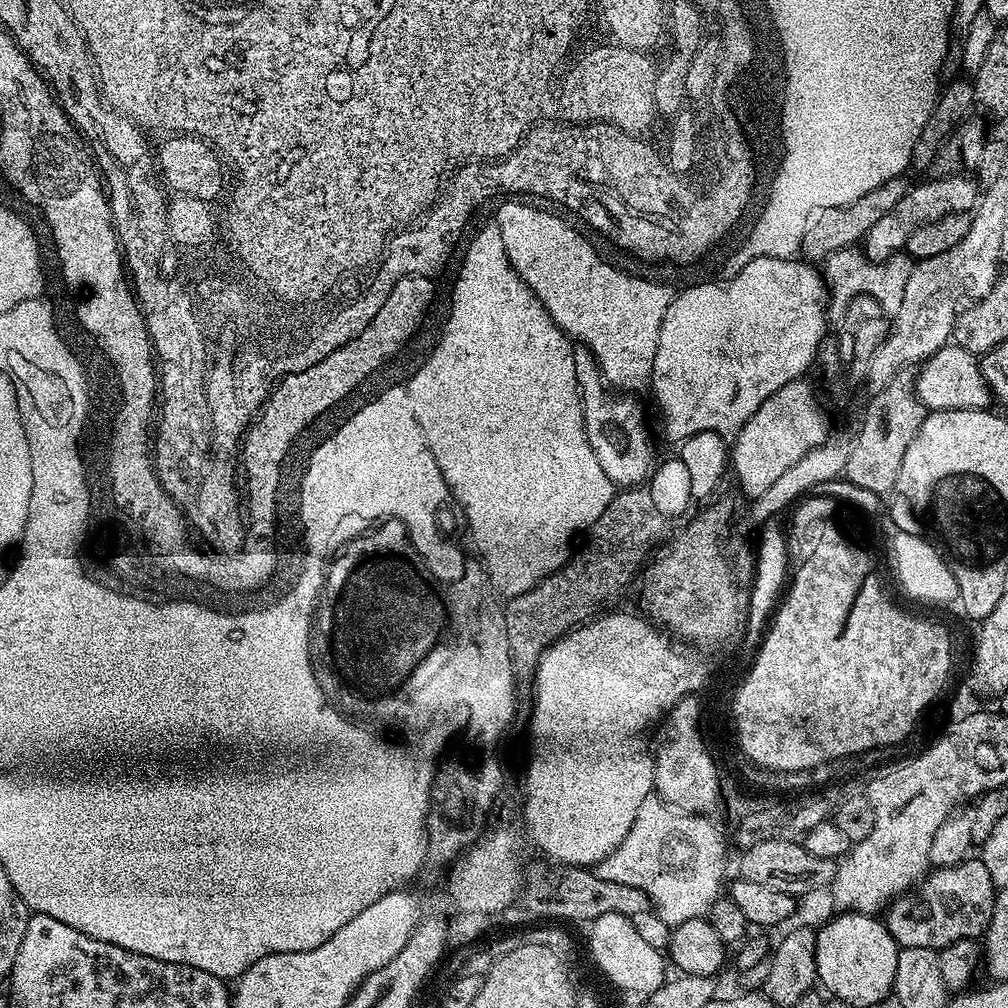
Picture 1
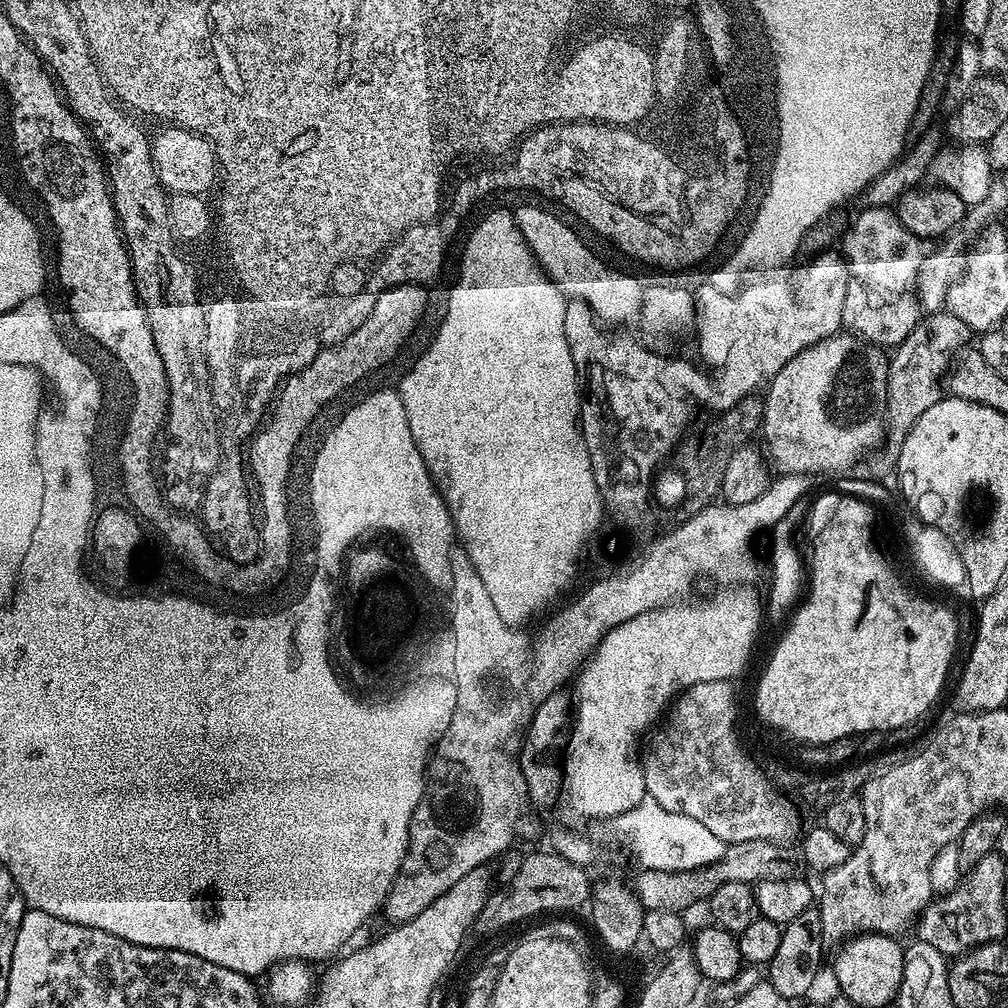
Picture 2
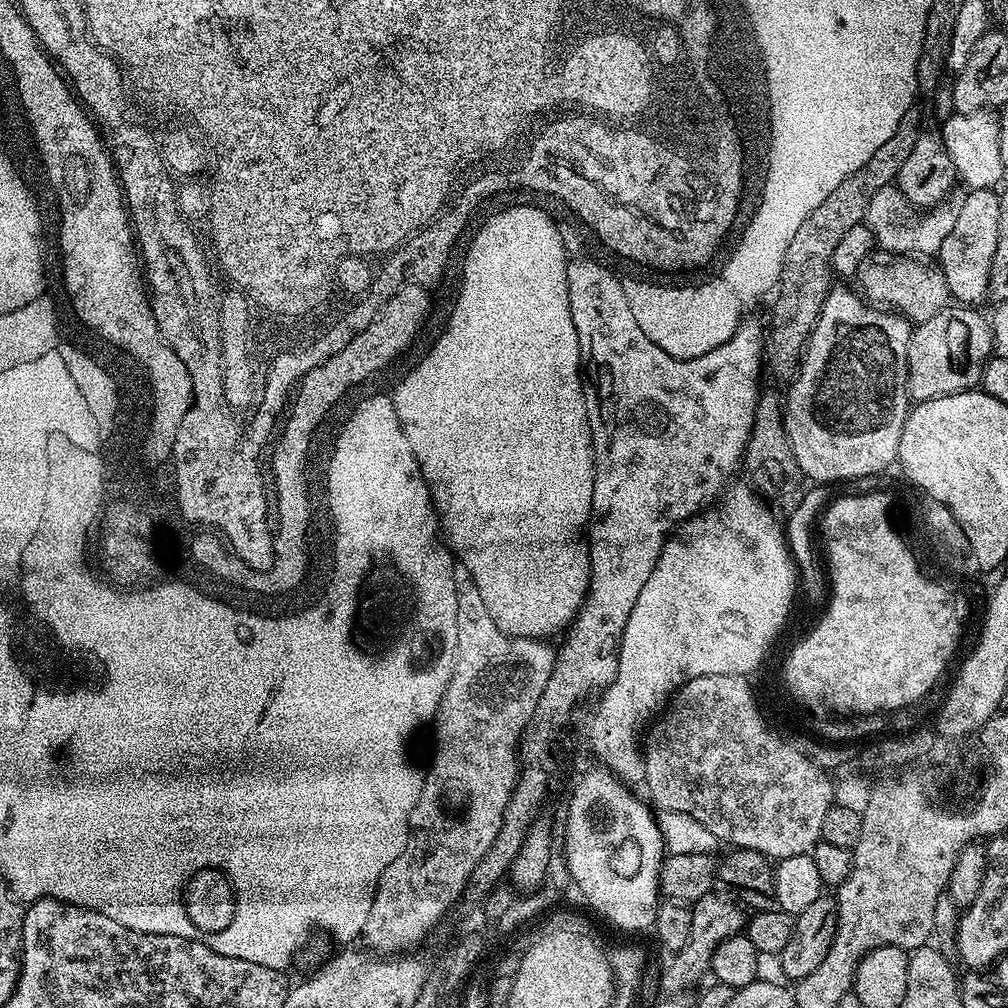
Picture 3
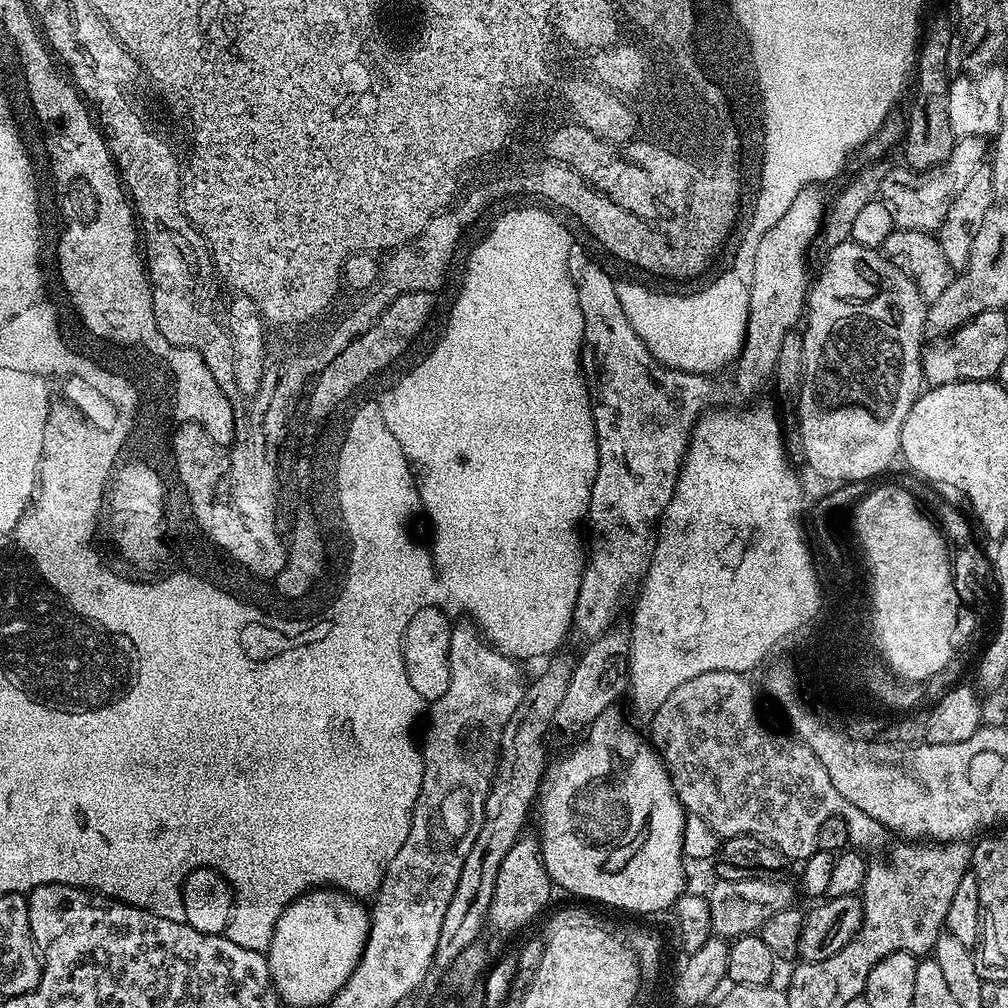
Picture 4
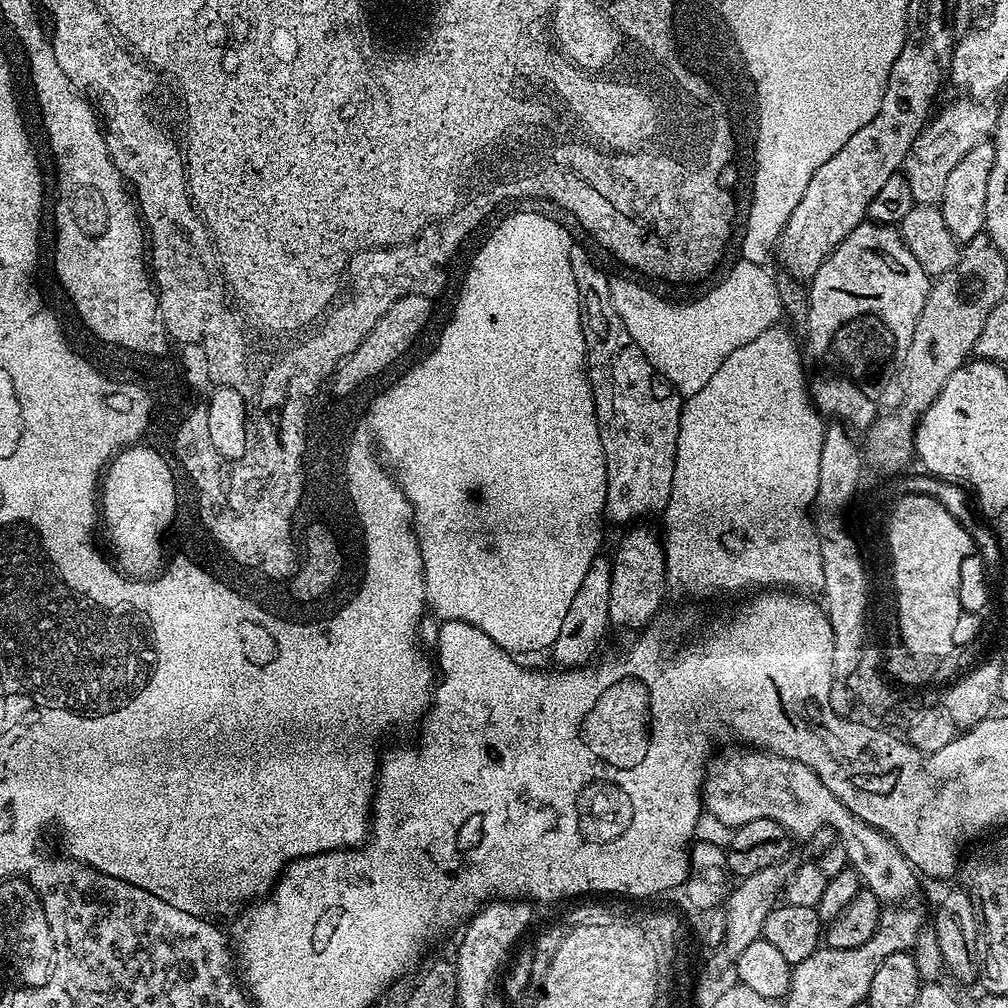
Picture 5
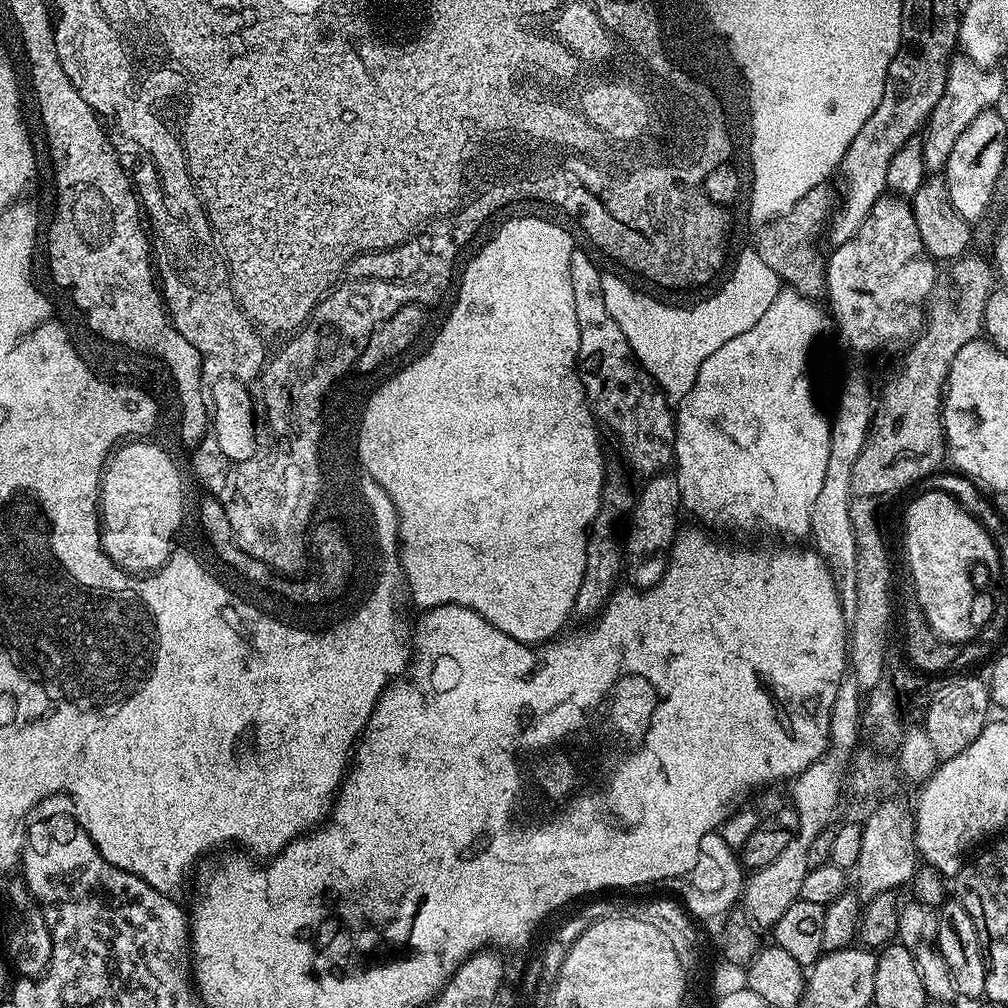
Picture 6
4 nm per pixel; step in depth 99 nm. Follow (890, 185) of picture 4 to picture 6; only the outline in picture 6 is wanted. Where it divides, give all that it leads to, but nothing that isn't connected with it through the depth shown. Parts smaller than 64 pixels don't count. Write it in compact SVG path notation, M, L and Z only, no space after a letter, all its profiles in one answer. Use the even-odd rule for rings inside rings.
M957 55L948 66L946 90L942 90L942 98L938 98L938 106L934 106L929 114L928 123L924 125L919 139L925 169L932 174L943 170L950 158L950 150L954 150L954 142L958 142L966 126L970 126L970 122L974 122L978 114L995 109L996 103L1003 96L1004 76L1000 70L979 68L967 56Z

